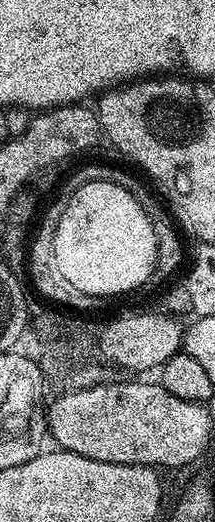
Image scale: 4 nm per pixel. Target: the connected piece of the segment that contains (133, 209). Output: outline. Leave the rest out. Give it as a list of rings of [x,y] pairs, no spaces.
[[[85,182],[80,185],[75,191],[76,194],[66,199],[67,207],[64,212],[61,213],[60,223],[56,226],[56,232],[53,236],[53,253],[57,258],[57,267],[61,271],[65,279],[69,280],[70,283],[78,289],[88,295],[92,300],[98,300],[98,298],[111,298],[114,294],[127,294],[130,290],[135,290],[138,286],[146,284],[150,278],[153,278],[155,271],[155,263],[158,260],[158,246],[157,238],[153,234],[153,224],[150,222],[149,215],[142,210],[141,204],[137,202],[134,195],[130,191],[126,190],[125,187],[121,187],[118,183],[111,182]]]

